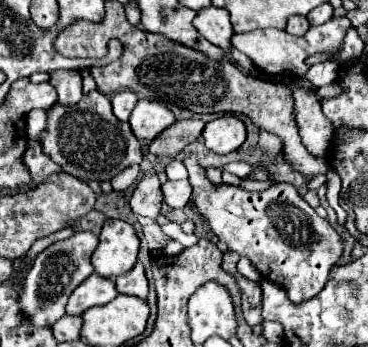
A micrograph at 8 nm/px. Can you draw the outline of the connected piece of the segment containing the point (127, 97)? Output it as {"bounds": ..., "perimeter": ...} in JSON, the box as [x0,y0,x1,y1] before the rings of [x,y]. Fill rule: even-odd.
{"bounds":[111,92,137,122],"perimeter":[[[117,92],[111,102],[113,102],[113,114],[115,114],[121,122],[127,122],[131,110],[133,110],[135,104],[137,104],[137,94],[135,94],[135,92]]]}

